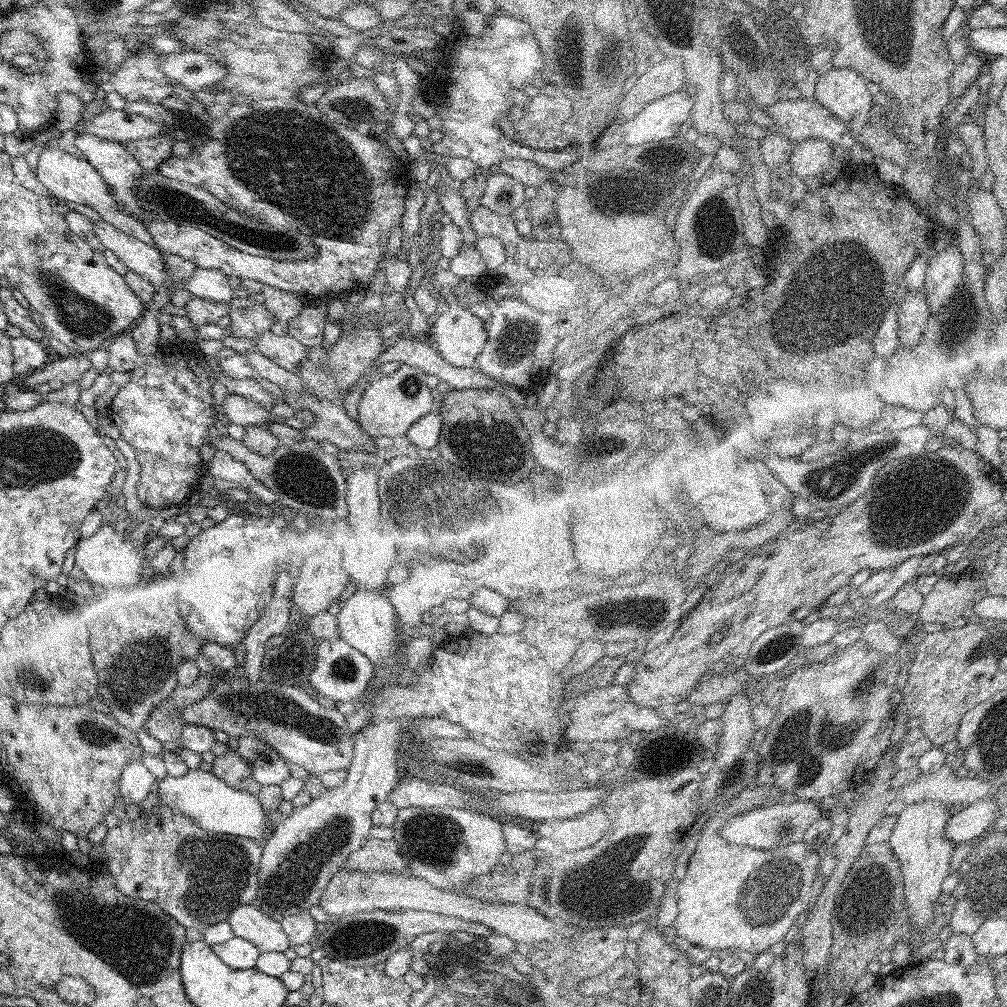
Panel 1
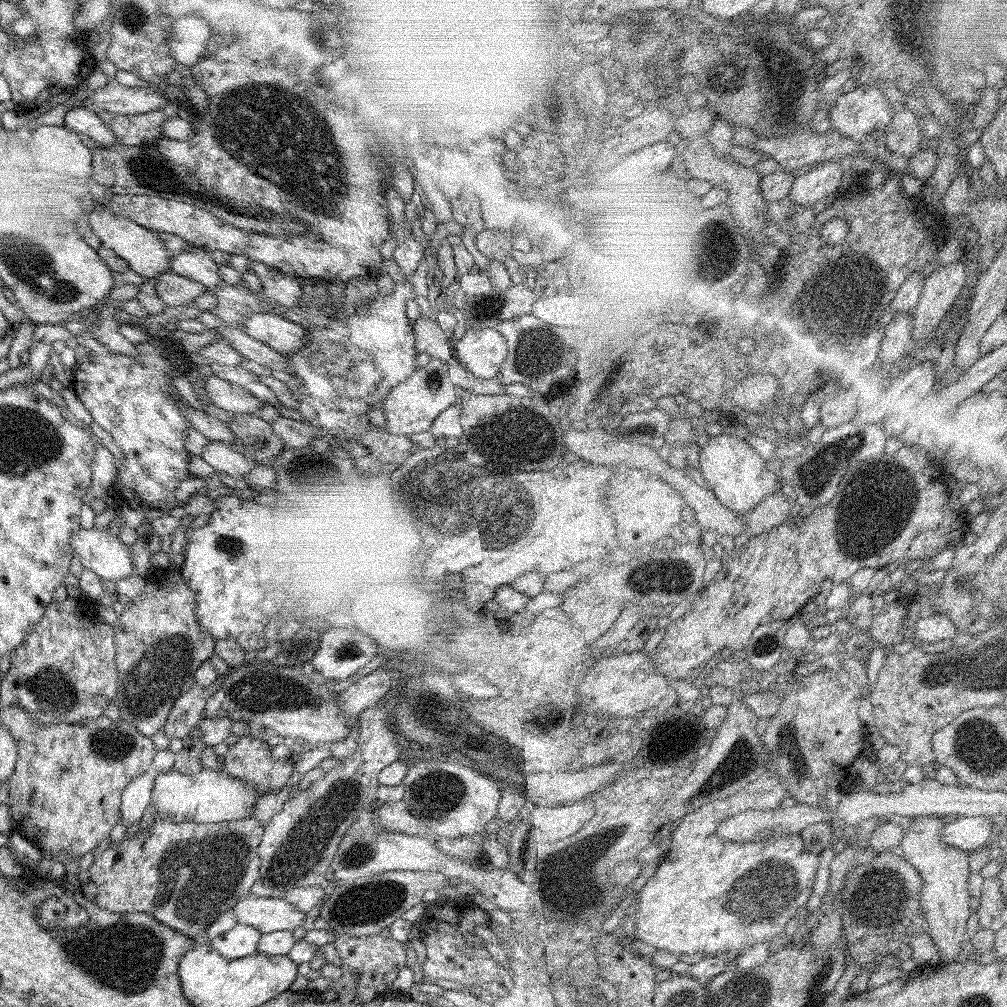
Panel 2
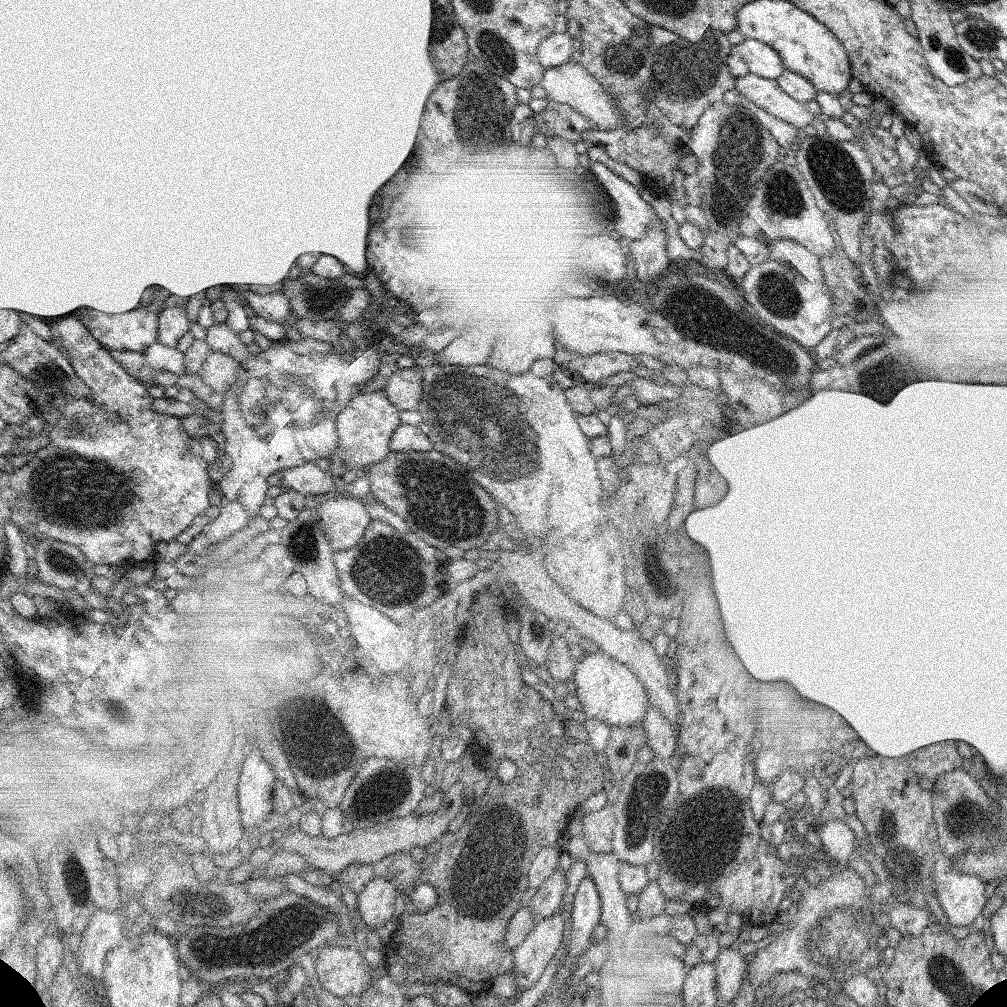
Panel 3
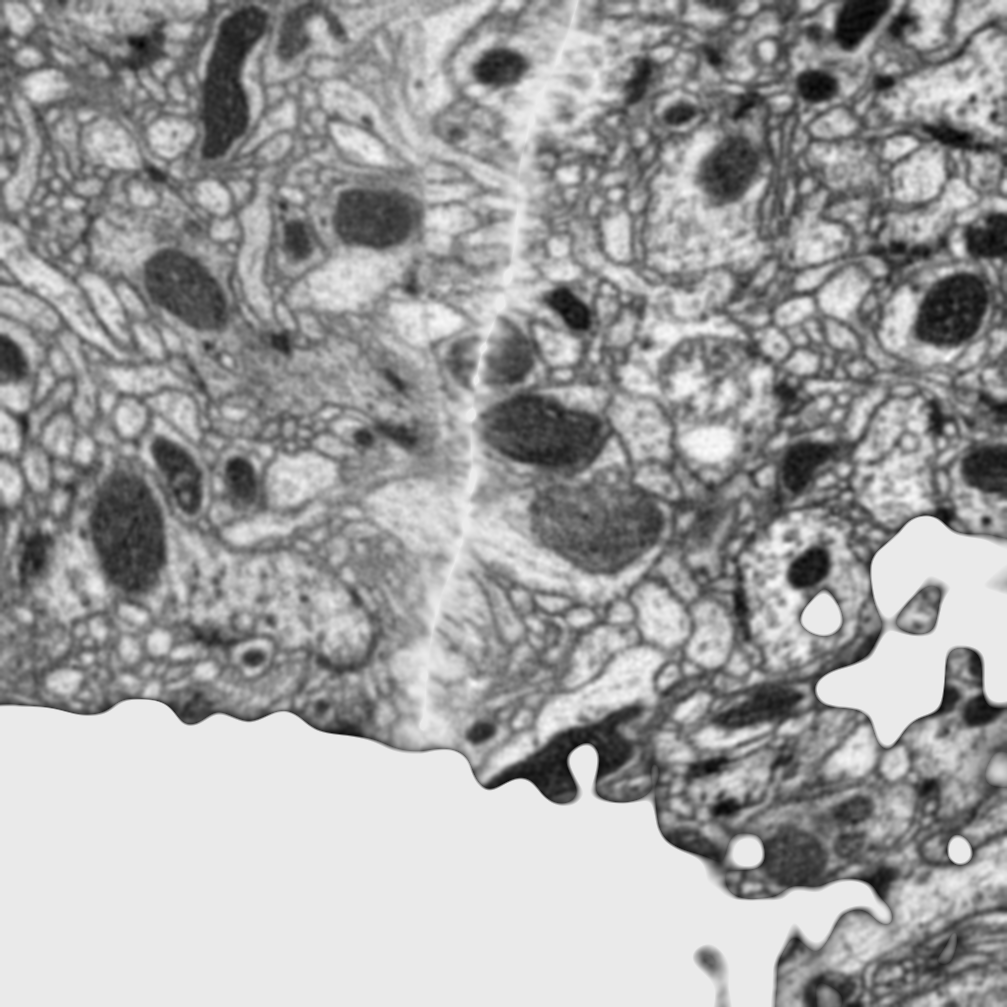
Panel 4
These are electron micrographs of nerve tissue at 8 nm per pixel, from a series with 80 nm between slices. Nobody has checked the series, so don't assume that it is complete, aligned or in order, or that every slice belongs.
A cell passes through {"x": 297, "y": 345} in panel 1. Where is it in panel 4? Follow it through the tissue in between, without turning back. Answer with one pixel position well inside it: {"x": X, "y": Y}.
{"x": 774, "y": 344}

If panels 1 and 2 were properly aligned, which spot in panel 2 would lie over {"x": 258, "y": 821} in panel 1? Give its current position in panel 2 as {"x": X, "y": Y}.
{"x": 263, "y": 803}

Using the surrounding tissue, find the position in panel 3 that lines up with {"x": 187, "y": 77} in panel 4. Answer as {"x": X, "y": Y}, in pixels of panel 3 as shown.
{"x": 277, "y": 979}

